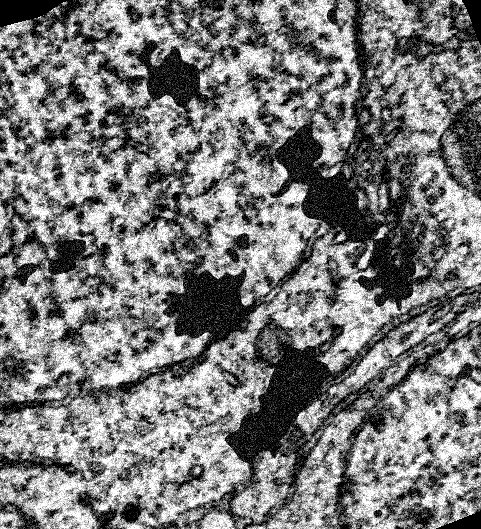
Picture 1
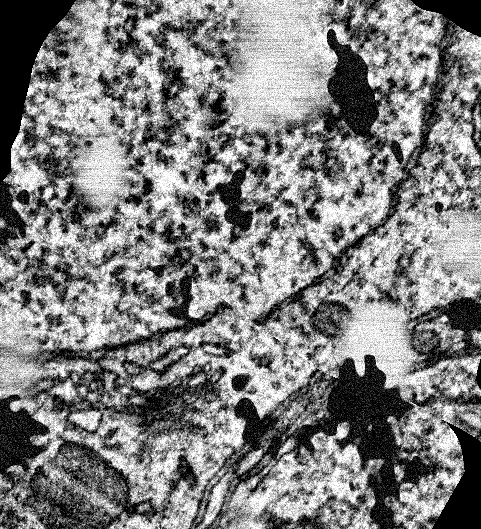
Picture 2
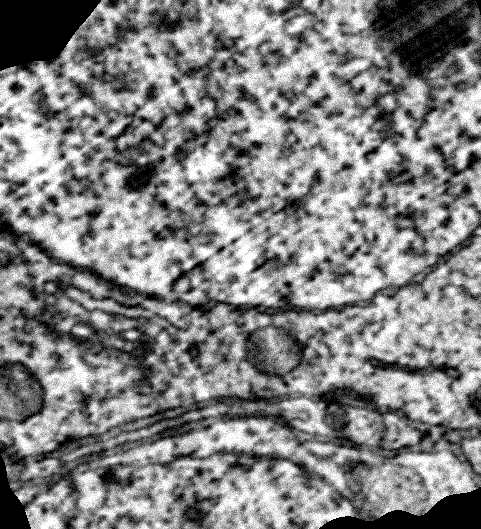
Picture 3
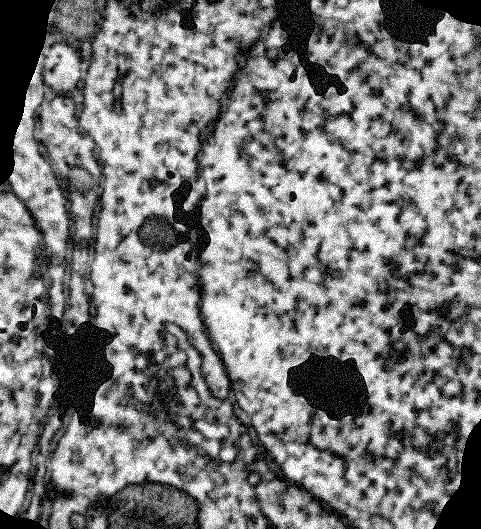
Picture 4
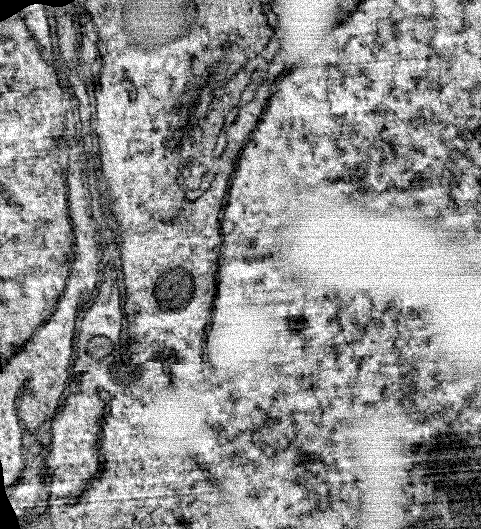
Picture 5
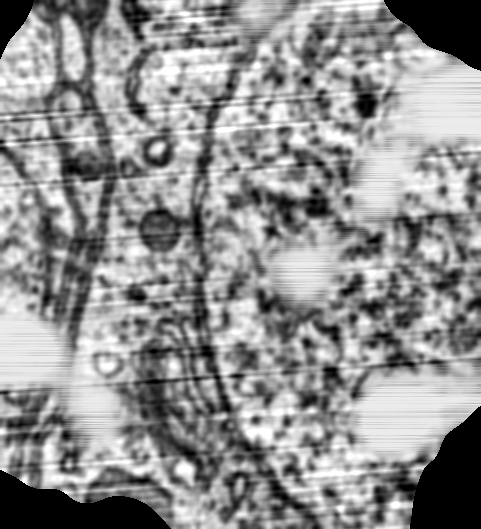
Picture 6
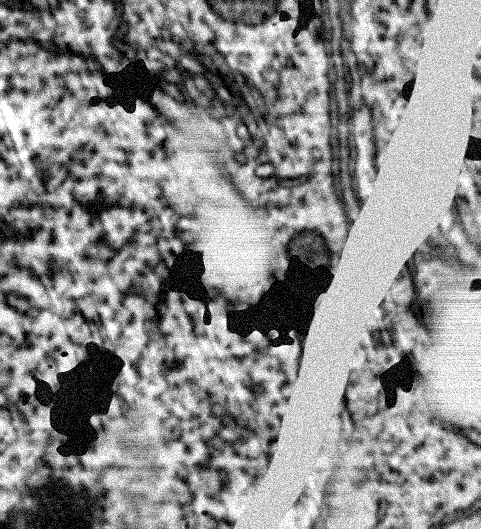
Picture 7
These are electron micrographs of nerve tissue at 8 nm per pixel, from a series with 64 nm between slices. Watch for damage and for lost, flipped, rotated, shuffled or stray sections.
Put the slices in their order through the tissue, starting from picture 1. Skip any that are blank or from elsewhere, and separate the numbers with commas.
1, 4, 2, 6, 5, 7, 3

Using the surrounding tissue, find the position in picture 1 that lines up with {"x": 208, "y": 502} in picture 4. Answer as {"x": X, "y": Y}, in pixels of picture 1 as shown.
{"x": 438, "y": 128}

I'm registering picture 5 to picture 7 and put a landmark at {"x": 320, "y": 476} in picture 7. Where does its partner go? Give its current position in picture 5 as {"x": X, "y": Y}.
{"x": 229, "y": 481}

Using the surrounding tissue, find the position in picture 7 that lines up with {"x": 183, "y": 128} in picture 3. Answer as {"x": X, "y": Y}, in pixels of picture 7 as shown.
{"x": 69, "y": 259}

